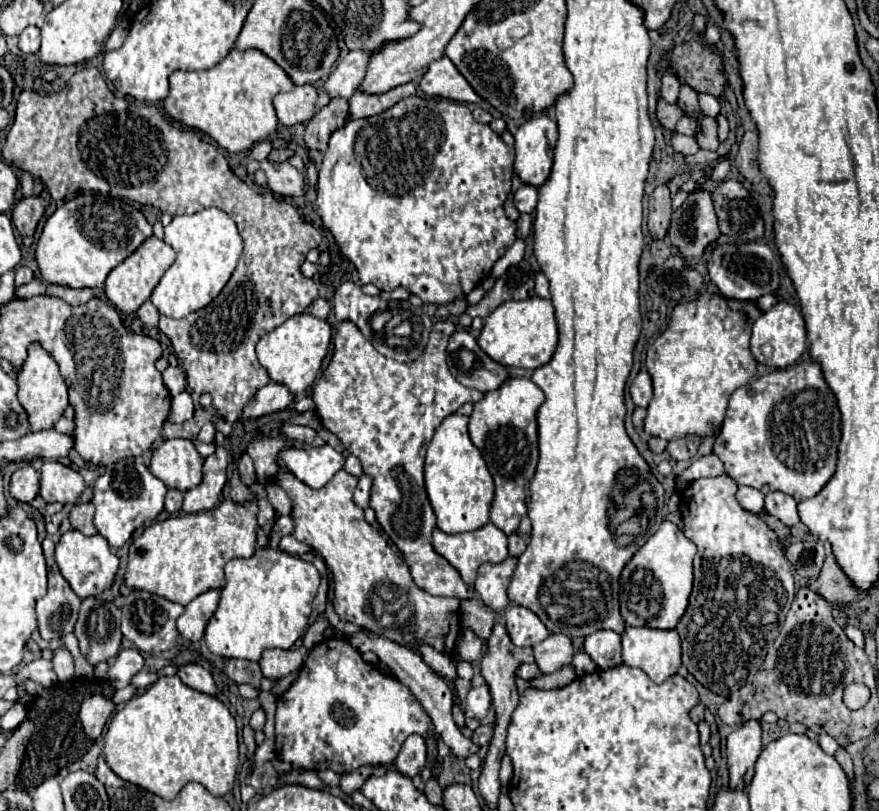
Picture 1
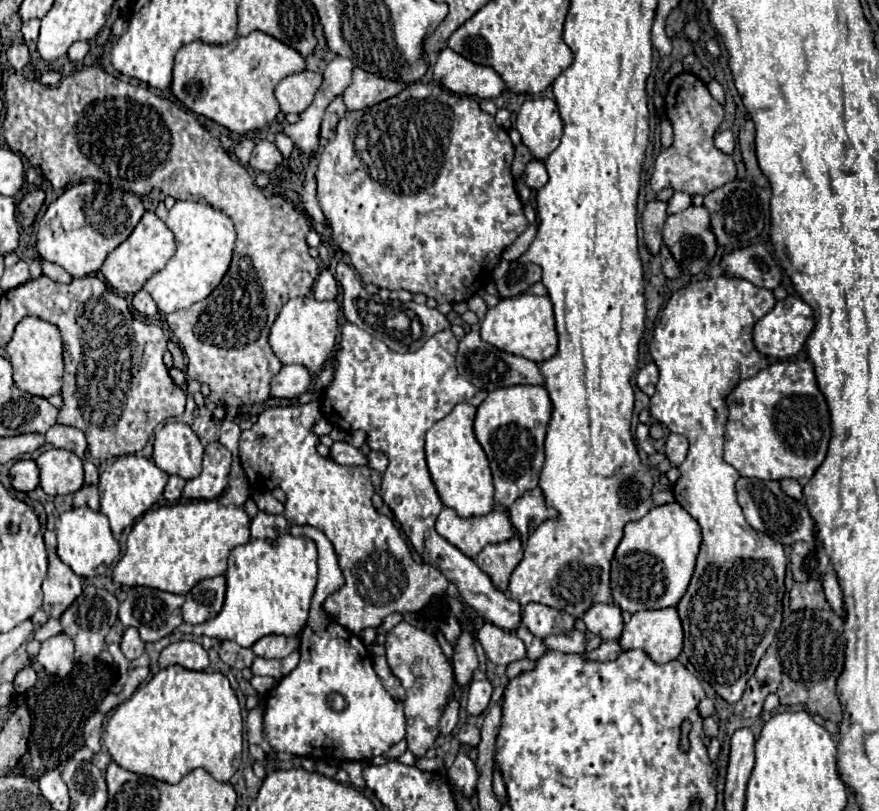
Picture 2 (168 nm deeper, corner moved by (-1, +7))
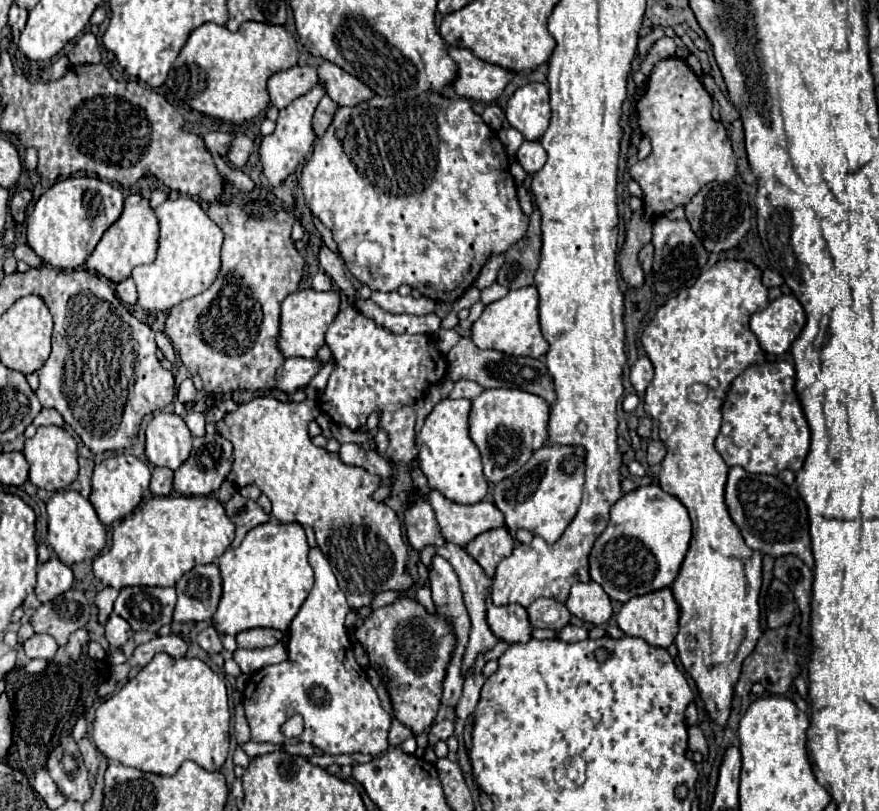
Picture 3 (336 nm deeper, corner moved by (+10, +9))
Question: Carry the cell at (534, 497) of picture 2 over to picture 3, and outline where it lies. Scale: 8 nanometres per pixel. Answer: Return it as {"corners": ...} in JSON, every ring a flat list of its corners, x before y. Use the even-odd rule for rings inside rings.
{"corners":[[541,447,531,455,531,459,509,479,501,481,493,489,493,499,497,509,505,515,505,527,513,533,517,529,527,529,531,533,539,533,547,543,555,543,565,527,577,513,583,491,583,469,579,467,573,475,565,475,559,471,561,461,569,453,583,455,581,447]]}

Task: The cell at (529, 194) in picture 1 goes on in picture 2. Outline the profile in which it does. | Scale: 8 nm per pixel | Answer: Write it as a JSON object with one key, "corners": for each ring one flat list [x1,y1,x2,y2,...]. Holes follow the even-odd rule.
{"corners":[[532,159,532,161,526,165,524,183,526,183,530,189,540,189,546,181,548,181,548,171,546,171,544,161]]}

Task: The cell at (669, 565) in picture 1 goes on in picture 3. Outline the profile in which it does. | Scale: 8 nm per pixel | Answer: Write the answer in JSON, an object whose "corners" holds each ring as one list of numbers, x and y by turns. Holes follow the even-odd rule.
{"corners":[[639,487,633,493,625,493,611,507,611,521,589,555,591,579,605,589,609,599,619,603,671,587,689,549,689,541,691,521,683,503,661,487]]}

